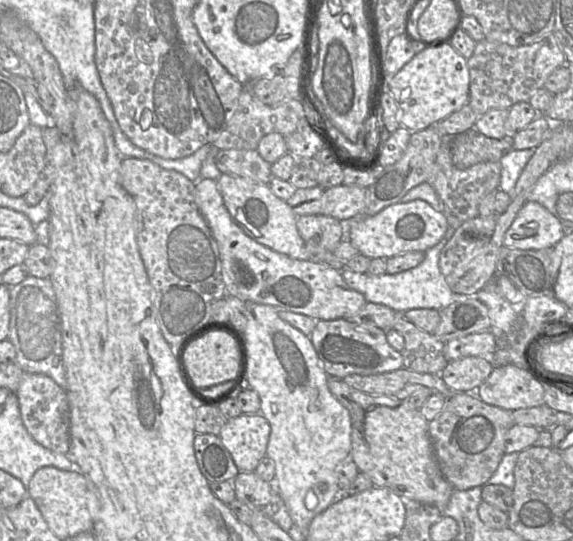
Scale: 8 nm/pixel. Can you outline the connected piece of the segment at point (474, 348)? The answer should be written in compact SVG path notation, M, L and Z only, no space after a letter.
M491 330L470 334L450 340L445 345L448 361L469 356L480 356L493 364L493 353L497 349L497 339Z

